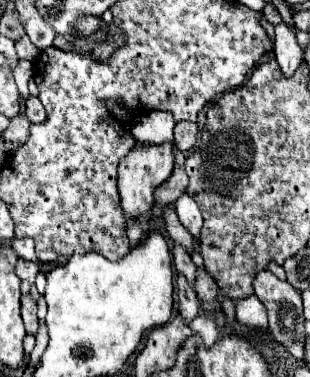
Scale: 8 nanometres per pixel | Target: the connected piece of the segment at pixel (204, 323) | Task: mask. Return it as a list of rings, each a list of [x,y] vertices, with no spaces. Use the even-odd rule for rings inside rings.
[[[204,310],[198,314],[198,318],[192,320],[192,330],[196,336],[204,340],[204,346],[212,346],[220,338],[220,330],[216,328],[216,320],[212,314],[206,314]]]

